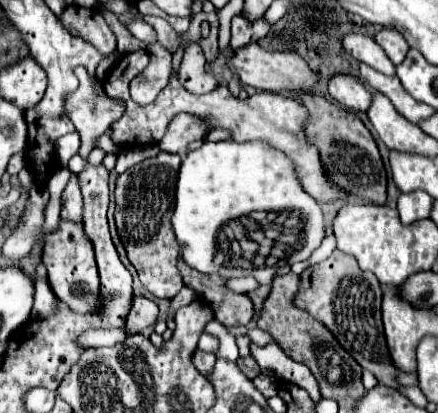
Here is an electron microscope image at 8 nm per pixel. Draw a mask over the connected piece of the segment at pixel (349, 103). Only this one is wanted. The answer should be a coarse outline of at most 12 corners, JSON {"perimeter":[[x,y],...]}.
{"perimeter":[[333,74],[329,94],[349,110],[365,112],[371,94],[361,78]]}

